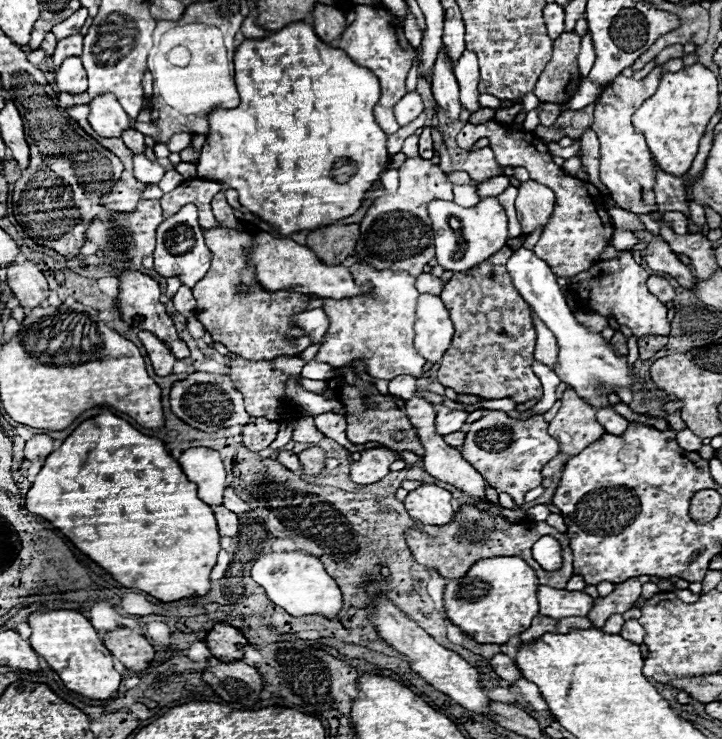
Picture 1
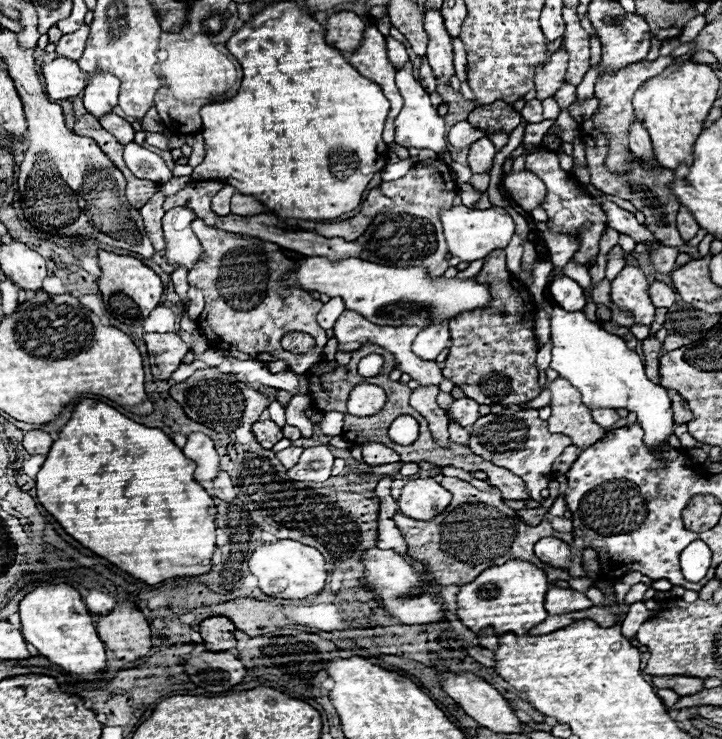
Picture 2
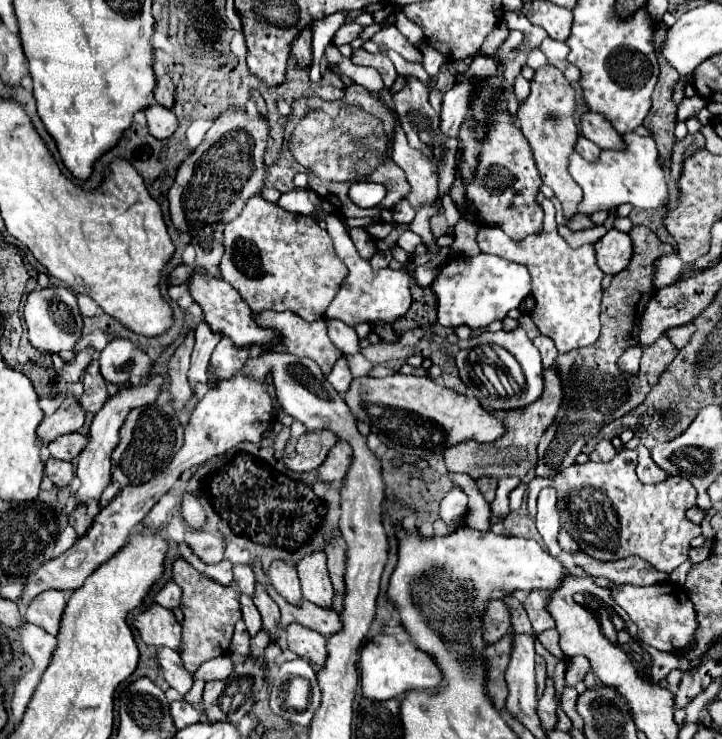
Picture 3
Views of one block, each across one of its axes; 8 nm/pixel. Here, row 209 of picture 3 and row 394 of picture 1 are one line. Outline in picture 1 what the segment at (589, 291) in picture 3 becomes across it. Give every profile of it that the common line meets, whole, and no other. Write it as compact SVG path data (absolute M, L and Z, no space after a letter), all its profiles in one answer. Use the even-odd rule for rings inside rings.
M534 361L532 368L536 376L540 378L543 394L542 398L538 400L538 404L532 408L536 414L544 414L546 410L552 408L552 404L556 402L556 388L560 384L560 379L549 367L546 365Z

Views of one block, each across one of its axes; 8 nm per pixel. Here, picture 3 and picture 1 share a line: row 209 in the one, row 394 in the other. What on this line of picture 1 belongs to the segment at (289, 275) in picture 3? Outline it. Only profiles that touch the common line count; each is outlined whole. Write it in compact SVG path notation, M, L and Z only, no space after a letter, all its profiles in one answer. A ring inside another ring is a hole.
M228 356L232 362L230 366L230 378L234 382L234 386L244 394L244 406L246 412L250 412L250 416L256 418L268 418L268 420L278 420L278 412L280 410L288 410L284 412L286 418L298 416L300 412L296 410L296 404L284 400L284 382L292 376L300 376L302 366L306 364L300 356L282 356L282 358L274 358L274 360L266 360L266 362L252 362L252 360L244 360L240 356Z

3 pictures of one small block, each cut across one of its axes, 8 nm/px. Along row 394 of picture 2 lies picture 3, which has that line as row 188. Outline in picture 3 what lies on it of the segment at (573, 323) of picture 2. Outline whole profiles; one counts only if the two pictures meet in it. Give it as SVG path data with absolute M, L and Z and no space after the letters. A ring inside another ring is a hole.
M634 132L624 136L626 150L602 150L596 164L586 162L578 152L570 156L570 174L574 182L584 190L584 198L578 206L580 214L592 214L598 210L618 208L620 204L632 204L642 210L656 210L668 204L666 168L660 160L656 142L652 138L638 136Z

